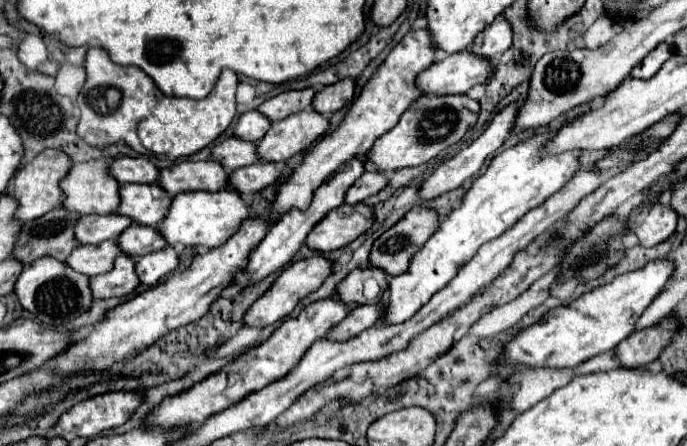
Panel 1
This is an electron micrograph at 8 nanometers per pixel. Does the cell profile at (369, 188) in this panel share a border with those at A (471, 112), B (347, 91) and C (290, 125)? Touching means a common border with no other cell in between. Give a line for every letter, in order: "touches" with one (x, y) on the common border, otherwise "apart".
A: touches (375, 170)
B: apart
C: apart

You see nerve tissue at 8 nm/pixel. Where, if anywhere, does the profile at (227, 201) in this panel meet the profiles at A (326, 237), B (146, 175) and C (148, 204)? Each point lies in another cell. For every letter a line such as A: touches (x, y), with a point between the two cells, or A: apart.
A: apart
B: apart
C: touches (164, 212)

